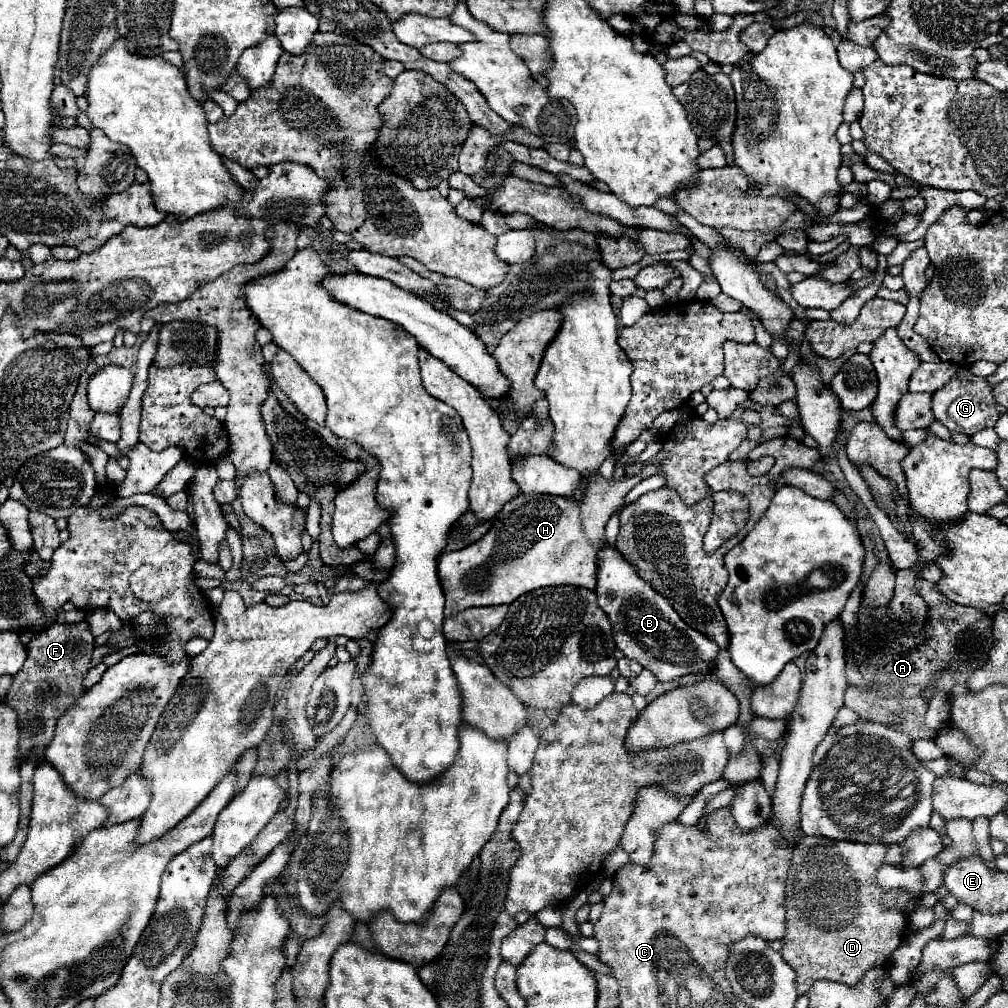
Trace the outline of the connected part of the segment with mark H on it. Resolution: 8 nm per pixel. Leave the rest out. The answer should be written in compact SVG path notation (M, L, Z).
M650 463L642 467L638 475L624 475L620 481L604 479L600 474L590 478L586 489L582 491L582 499L567 499L562 496L540 499L538 493L520 493L494 519L490 531L476 543L466 549L450 551L438 555L438 577L446 595L446 617L452 617L468 607L488 607L488 605L504 605L512 603L520 595L538 589L538 587L554 587L554 585L578 585L586 589L596 587L596 571L598 571L598 551L606 545L604 527L608 519L618 513L624 505L626 493L636 487L642 479L652 477L660 471L658 463Z

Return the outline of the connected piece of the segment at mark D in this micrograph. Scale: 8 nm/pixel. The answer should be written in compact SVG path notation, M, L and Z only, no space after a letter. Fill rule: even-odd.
M804 837L802 841L796 843L794 857L792 857L792 863L790 863L788 881L786 881L786 909L788 909L788 915L786 915L786 935L782 939L784 949L780 953L782 953L784 961L790 963L794 967L794 971L798 973L796 987L798 987L800 995L804 995L820 979L828 979L828 981L836 981L836 983L846 983L846 985L856 985L864 977L864 973L868 969L888 965L892 951L904 941L906 925L908 925L906 915L900 913L900 911L884 909L884 905L882 905L884 891L874 883L874 873L876 873L876 869L880 869L884 865L884 855L886 855L886 845L882 845L882 843L850 843L850 841L832 841L832 839L824 839L824 837Z

